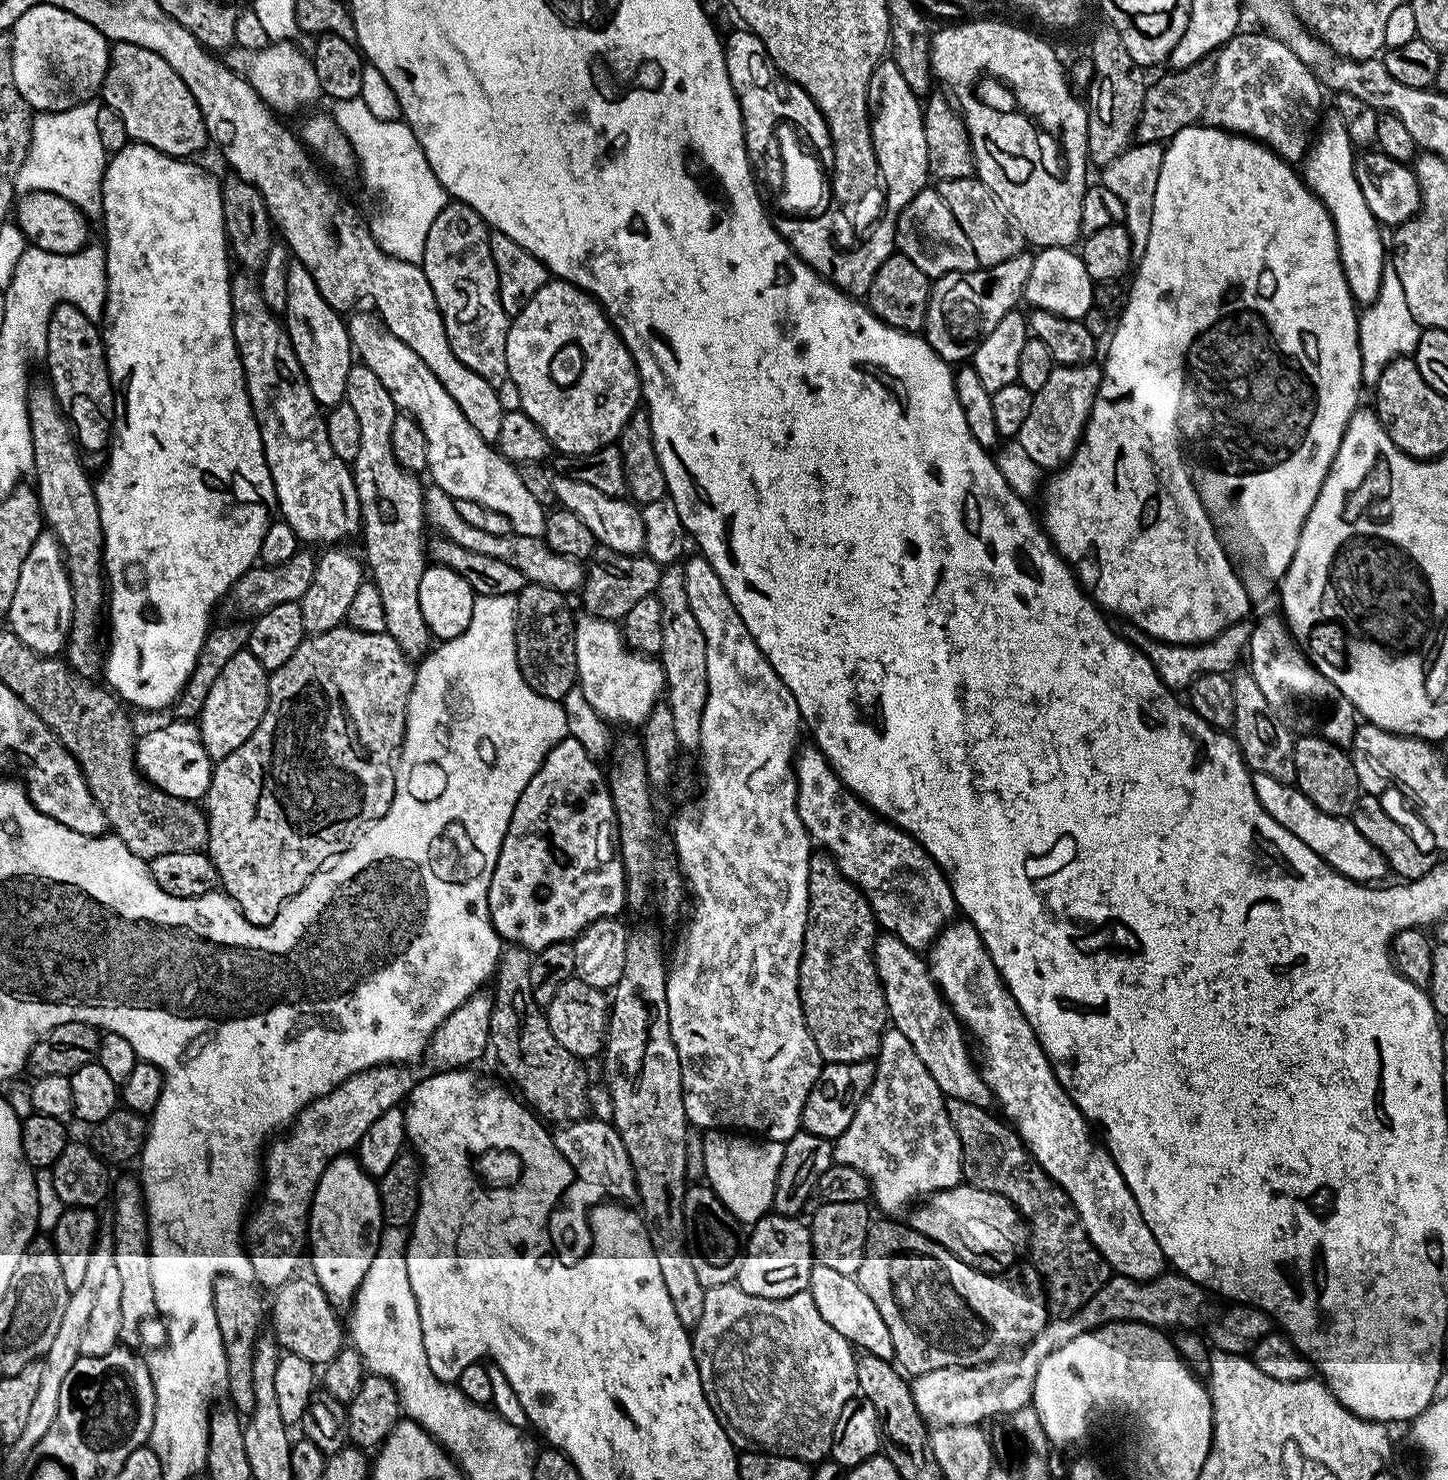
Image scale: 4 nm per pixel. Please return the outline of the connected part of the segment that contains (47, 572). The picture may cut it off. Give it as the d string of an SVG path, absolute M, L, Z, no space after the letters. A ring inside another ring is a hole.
M50 530L42 531L34 538L26 562L22 562L22 574L18 574L18 590L14 590L14 602L6 617L7 627L20 639L43 656L60 656L65 651L72 629L74 598L64 565L64 551L58 538Z

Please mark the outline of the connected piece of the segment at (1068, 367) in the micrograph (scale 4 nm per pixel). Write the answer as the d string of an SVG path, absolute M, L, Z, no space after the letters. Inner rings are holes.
M1099 363L1062 364L1050 370L1042 390L1032 393L1030 414L1022 422L1018 442L1041 470L1059 470L1076 452L1088 424L1088 415L1100 388L1102 368Z

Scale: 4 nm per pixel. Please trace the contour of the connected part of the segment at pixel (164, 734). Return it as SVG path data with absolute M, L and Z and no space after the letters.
M169 719L169 724L152 728L136 741L136 766L141 776L167 796L200 802L207 797L212 784L214 761L200 737L199 727L187 720Z

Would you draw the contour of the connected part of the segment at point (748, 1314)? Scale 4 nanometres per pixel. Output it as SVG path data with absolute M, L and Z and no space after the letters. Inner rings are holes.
M733 1282L706 1288L704 1293L706 1294L706 1311L702 1314L702 1322L698 1322L698 1326L691 1333L692 1353L700 1365L702 1390L732 1443L740 1450L770 1452L774 1456L789 1456L805 1462L823 1461L832 1451L832 1435L834 1426L838 1422L838 1414L842 1414L842 1406L846 1406L846 1402L850 1402L858 1392L856 1387L857 1353L853 1345L849 1344L846 1338L842 1338L842 1334L838 1334L838 1330L834 1330L834 1326L830 1326L826 1318L822 1318L822 1314L818 1312L818 1306L814 1306L811 1292L807 1290L790 1294L790 1298L771 1300L758 1298L754 1294L746 1294L746 1290L742 1290L739 1284Z

